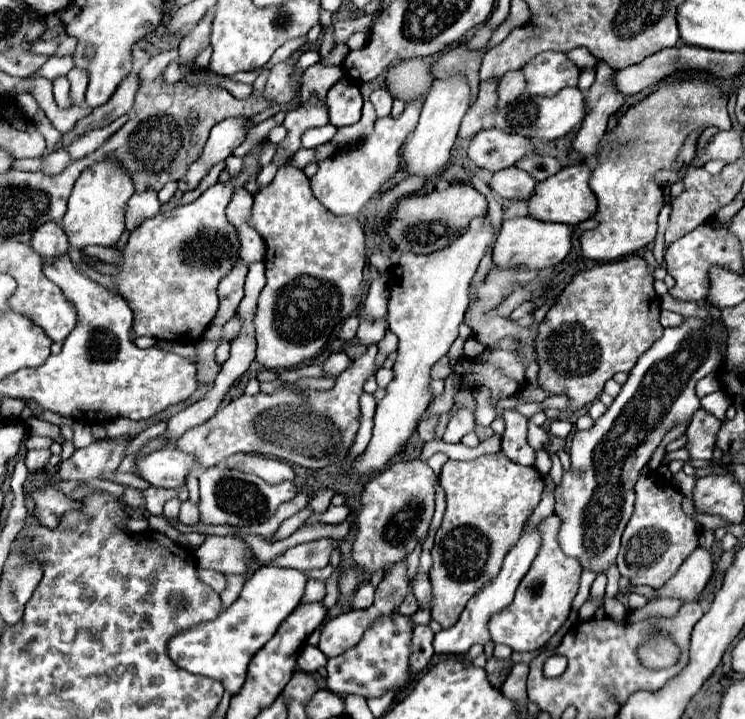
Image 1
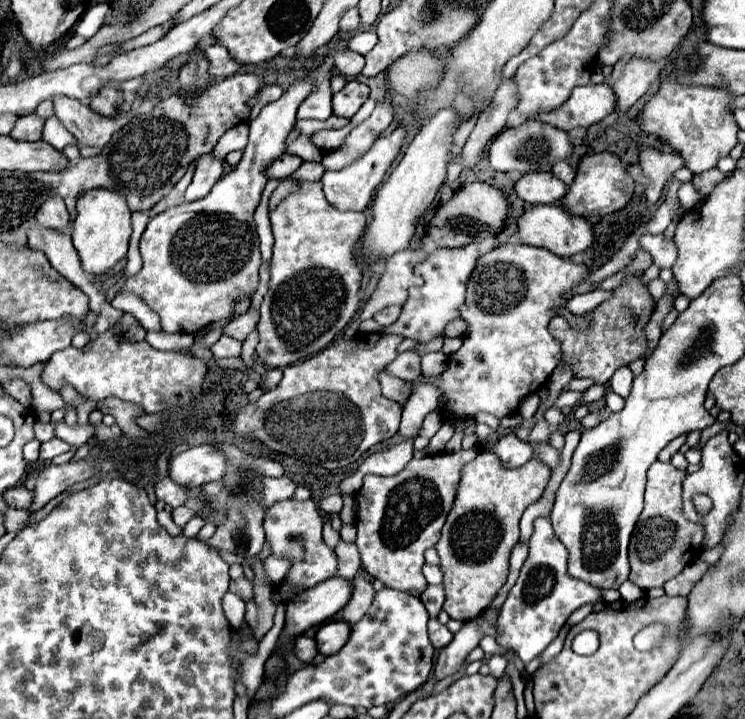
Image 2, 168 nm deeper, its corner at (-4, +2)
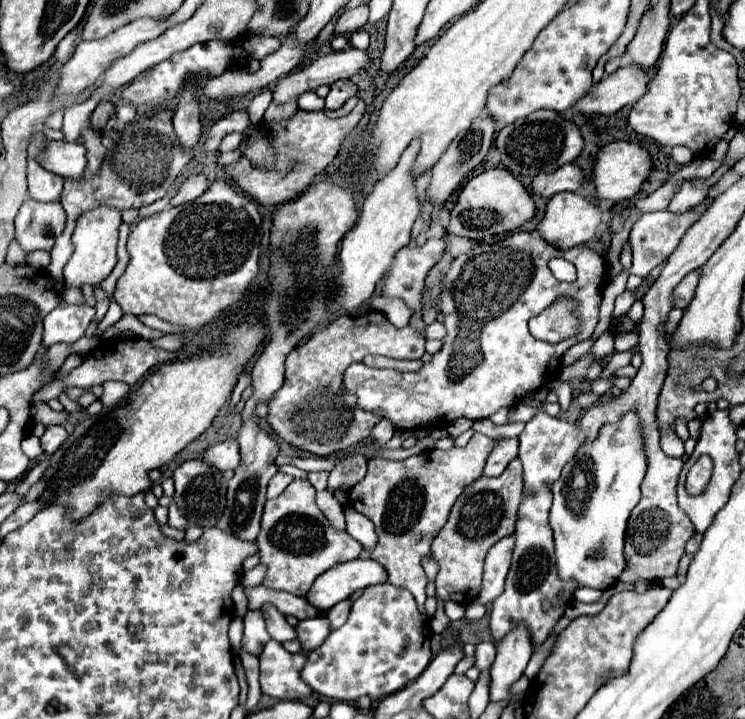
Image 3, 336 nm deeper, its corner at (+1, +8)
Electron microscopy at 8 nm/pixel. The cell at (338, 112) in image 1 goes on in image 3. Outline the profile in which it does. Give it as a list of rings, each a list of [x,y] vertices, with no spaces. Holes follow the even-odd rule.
[[[341,79],[341,81],[335,81],[331,85],[331,91],[329,95],[325,97],[325,107],[327,109],[339,109],[345,105],[345,101],[349,97],[355,97],[357,95],[357,85],[351,81],[351,79]]]

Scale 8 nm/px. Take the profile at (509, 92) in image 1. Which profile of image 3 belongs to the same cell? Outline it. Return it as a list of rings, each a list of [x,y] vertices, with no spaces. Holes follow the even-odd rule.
[[[483,115],[483,119],[477,119],[479,123],[471,123],[469,131],[463,131],[459,133],[451,145],[447,147],[447,151],[441,155],[441,159],[435,163],[433,167],[433,179],[431,179],[431,185],[427,189],[427,195],[431,197],[431,203],[433,205],[439,205],[439,203],[445,203],[449,199],[449,195],[461,185],[461,181],[483,161],[483,157],[487,155],[491,143],[493,143],[493,133],[495,133],[495,121],[487,115]]]

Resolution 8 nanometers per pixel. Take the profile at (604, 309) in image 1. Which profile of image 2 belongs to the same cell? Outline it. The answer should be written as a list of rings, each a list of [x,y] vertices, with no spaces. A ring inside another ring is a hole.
[[[642,249],[636,253],[634,261],[624,269],[628,271],[628,281],[614,289],[614,297],[598,305],[588,315],[592,317],[592,325],[588,331],[574,331],[564,317],[554,317],[550,321],[550,333],[562,341],[564,361],[572,363],[576,377],[592,377],[596,383],[608,383],[614,371],[622,365],[632,363],[634,359],[640,359],[646,351],[646,337],[644,337],[644,325],[650,321],[650,315],[654,311],[654,301],[648,293],[648,287],[640,281],[640,275],[646,271],[646,267],[652,265],[652,259]]]

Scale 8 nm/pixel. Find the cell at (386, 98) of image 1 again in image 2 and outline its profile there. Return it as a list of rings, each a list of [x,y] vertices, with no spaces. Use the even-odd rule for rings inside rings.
[[[380,101],[374,113],[346,137],[340,149],[324,155],[322,159],[324,169],[338,171],[360,159],[360,155],[364,155],[374,145],[374,141],[382,135],[382,131],[390,123],[392,123],[392,105],[388,101]]]

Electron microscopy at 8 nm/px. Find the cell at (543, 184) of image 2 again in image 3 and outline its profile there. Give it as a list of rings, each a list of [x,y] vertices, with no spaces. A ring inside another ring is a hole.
[[[563,165],[553,173],[537,175],[531,183],[531,189],[535,195],[541,195],[545,199],[553,197],[561,191],[577,191],[583,183],[583,173],[575,165]]]

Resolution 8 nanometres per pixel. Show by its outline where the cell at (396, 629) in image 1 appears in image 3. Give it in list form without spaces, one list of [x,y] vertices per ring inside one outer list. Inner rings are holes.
[[[391,583],[371,585],[353,603],[349,619],[327,641],[307,655],[301,679],[319,695],[333,701],[353,703],[369,695],[379,701],[413,683],[429,665],[429,623],[417,609],[413,595]]]

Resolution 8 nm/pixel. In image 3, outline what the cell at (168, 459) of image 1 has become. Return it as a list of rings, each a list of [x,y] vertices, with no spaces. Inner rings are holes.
[[[227,439],[223,443],[213,443],[209,445],[199,459],[203,459],[207,465],[215,467],[217,471],[227,471],[235,469],[239,465],[239,443],[237,439]]]

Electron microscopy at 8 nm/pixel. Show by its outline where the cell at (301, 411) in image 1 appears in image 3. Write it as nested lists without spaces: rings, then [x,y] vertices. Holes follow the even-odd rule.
[[[381,311],[365,315],[343,315],[317,331],[307,343],[295,347],[285,359],[285,383],[269,401],[267,421],[283,441],[317,457],[335,457],[349,447],[363,443],[373,427],[383,419],[373,411],[355,407],[355,395],[343,391],[343,373],[365,355],[385,355],[393,359],[421,359],[425,339],[411,327],[393,327]]]

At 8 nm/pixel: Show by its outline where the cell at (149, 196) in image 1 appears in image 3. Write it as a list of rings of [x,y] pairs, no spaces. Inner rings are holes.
[[[101,285],[95,287],[95,299],[97,299],[97,305],[95,305],[95,309],[97,309],[95,319],[101,321],[103,315],[105,315],[105,311],[107,311],[107,307],[109,307],[109,297],[107,297],[107,293],[101,289]]]

